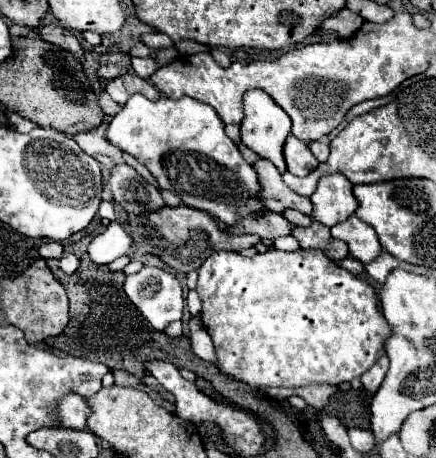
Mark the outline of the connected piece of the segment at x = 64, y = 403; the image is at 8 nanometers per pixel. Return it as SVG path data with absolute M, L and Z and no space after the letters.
M69 394L69 396L61 398L55 406L57 406L57 420L61 426L75 428L75 430L85 428L89 406L81 396Z

